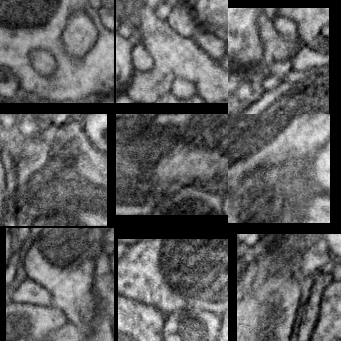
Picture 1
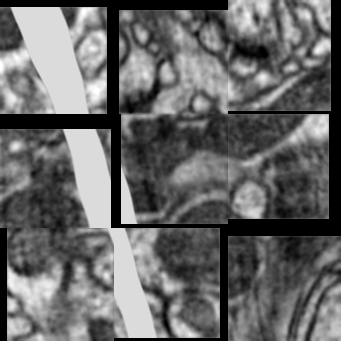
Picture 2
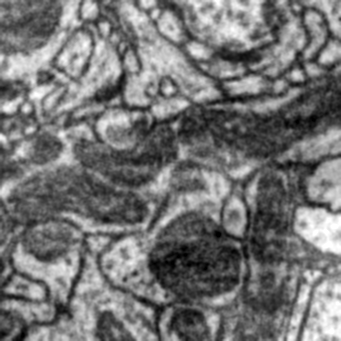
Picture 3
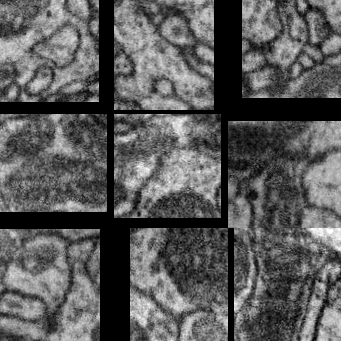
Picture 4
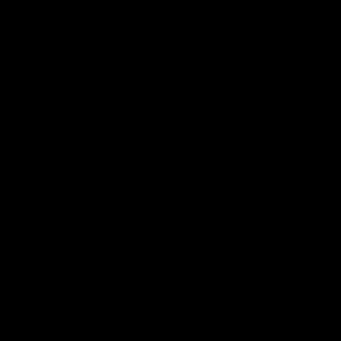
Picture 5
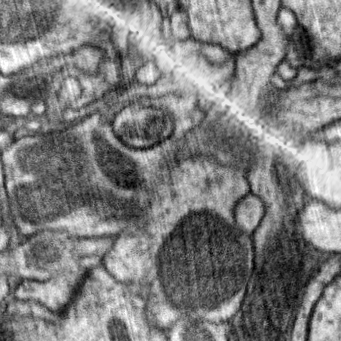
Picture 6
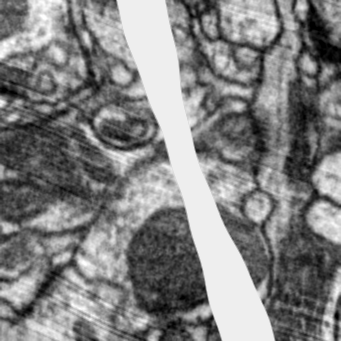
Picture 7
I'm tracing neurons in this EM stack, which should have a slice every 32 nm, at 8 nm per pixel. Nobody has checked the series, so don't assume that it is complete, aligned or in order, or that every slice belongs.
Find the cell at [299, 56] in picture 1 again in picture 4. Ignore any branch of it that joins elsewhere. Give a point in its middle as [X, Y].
[335, 43]

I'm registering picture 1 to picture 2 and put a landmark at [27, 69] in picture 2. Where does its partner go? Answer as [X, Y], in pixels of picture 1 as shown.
[52, 47]

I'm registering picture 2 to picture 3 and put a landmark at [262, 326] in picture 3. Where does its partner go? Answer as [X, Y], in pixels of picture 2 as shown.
[272, 331]

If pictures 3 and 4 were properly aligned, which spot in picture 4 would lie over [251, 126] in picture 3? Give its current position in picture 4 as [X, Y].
[261, 133]

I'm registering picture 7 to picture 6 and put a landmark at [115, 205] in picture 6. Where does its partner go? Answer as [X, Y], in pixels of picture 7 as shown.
[89, 197]

